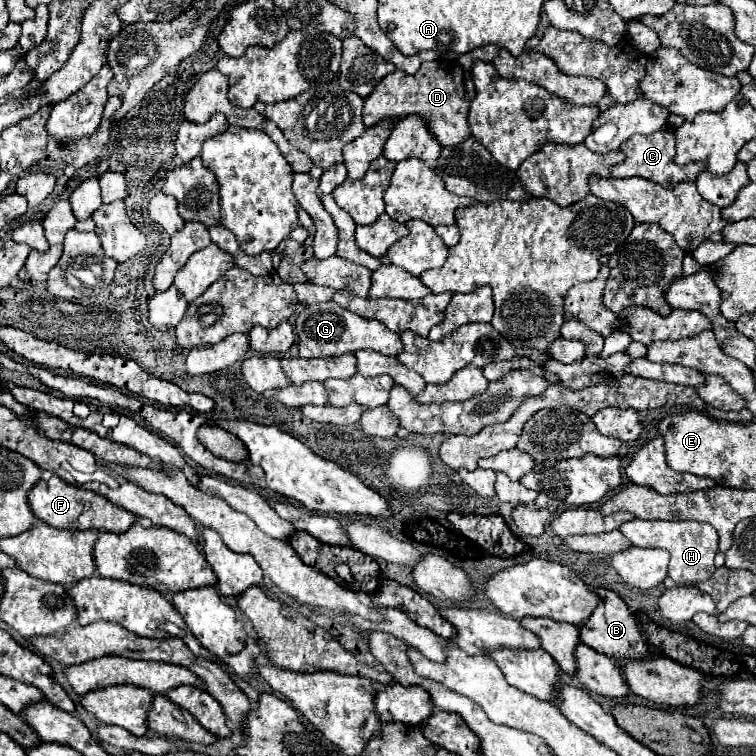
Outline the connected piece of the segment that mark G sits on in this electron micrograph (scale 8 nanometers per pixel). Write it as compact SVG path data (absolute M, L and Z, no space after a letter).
M321 302L303 308L303 312L295 320L295 330L299 334L299 356L301 358L325 358L325 356L341 356L357 350L375 350L385 356L397 356L403 350L401 336L393 334L389 328L379 324L377 320L361 318L335 302Z

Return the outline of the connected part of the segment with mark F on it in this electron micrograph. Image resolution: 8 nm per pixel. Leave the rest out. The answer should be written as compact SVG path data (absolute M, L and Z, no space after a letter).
M51 476L47 482L39 480L31 492L29 492L29 506L33 510L33 514L47 522L49 526L55 528L67 528L67 530L89 530L89 528L97 528L97 530L105 530L105 532L115 532L121 534L125 532L133 522L137 522L137 516L115 506L113 502L109 502L105 496L77 488L73 484L67 484L65 480L61 480L59 476Z

